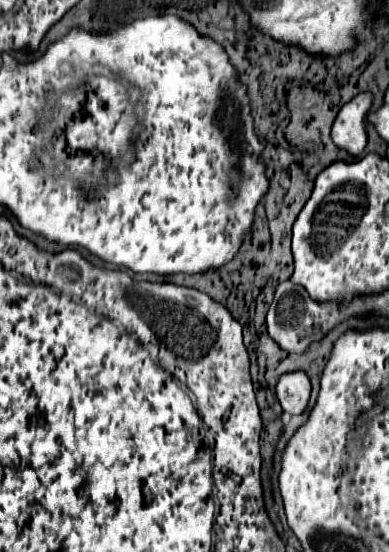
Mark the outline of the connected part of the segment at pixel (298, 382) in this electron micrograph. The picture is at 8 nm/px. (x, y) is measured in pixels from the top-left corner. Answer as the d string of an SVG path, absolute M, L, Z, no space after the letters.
M289 372L281 376L281 380L277 382L277 396L285 412L297 414L297 416L303 414L309 404L309 396L311 396L311 382L307 374Z

